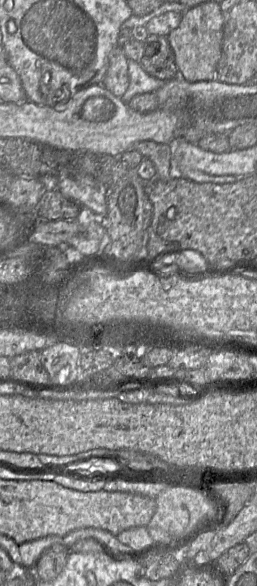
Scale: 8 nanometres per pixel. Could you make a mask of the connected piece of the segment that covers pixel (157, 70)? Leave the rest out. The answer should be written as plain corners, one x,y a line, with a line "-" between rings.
149,35
144,43
140,65
150,76
164,82
179,76
175,54
165,36

